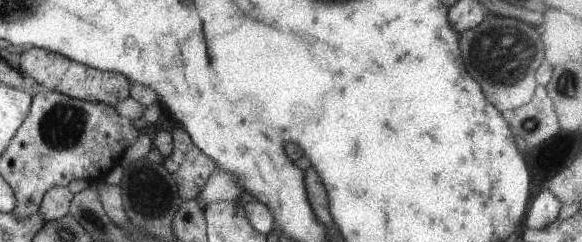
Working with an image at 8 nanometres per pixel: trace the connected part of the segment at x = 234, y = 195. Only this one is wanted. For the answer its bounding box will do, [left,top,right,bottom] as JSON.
[195,170,242,205]

